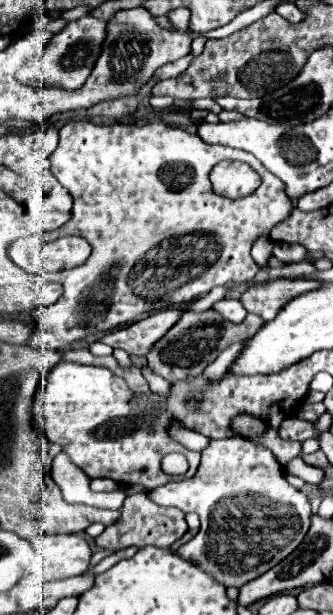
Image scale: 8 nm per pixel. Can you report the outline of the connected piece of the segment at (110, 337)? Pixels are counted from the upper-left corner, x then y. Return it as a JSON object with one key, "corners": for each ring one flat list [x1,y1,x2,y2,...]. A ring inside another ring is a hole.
{"corners":[[170,307,170,309,158,311,142,321,136,321,128,327,108,331,100,341,114,349,124,349,128,355,146,357,150,353,152,345,158,339,162,339,178,319,180,319,178,309]]}

